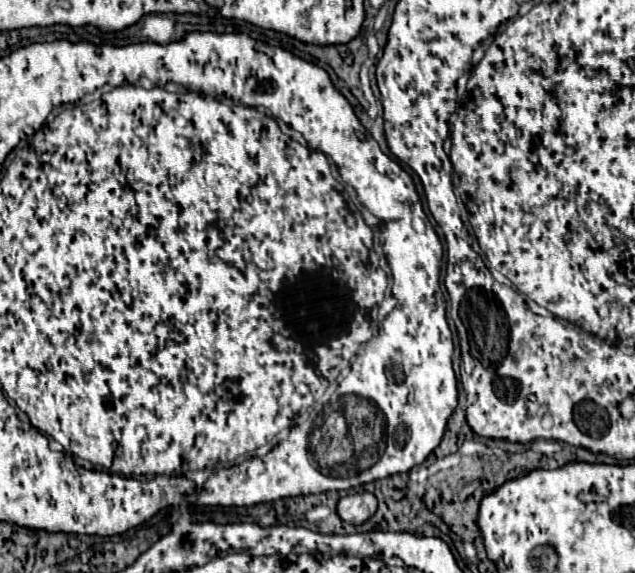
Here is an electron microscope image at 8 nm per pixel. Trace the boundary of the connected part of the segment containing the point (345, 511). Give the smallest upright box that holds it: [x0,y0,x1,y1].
[338,491,376,525]

